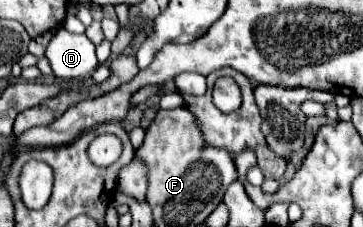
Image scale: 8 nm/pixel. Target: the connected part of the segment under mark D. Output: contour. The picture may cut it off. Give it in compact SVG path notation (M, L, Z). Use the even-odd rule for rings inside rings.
M59 29L47 43L45 57L57 79L73 81L89 77L97 67L95 45L87 35L75 35L67 29Z

